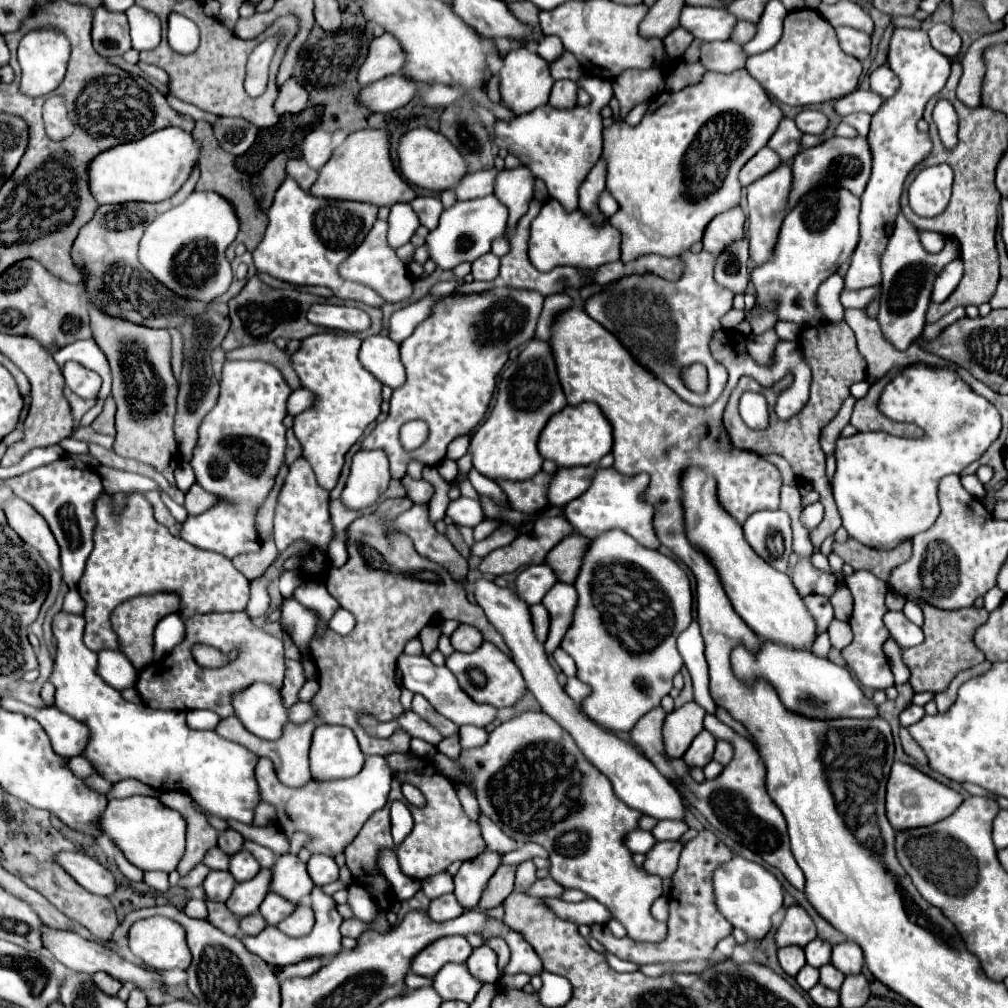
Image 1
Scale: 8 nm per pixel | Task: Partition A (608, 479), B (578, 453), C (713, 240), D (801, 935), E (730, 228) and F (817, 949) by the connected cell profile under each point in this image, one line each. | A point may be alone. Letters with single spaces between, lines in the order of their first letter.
A
B
C E
D
F

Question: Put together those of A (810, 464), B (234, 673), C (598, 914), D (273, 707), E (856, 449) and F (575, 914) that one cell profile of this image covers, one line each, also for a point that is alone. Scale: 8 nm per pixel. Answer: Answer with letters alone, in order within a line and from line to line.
A
B
C F
D
E

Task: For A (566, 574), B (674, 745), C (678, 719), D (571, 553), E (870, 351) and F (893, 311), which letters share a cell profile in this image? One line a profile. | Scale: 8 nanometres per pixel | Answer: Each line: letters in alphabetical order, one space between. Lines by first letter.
A D
B C
E
F

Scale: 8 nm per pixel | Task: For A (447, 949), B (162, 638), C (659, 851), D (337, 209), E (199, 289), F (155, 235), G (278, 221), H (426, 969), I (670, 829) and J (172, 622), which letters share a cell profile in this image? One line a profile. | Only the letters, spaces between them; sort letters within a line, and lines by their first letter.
A H
B J
C
D G
E F
I

